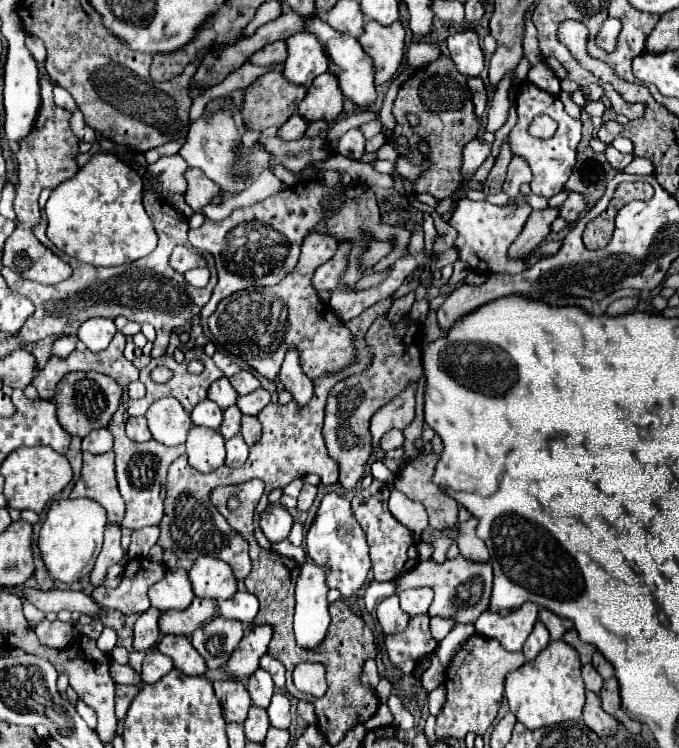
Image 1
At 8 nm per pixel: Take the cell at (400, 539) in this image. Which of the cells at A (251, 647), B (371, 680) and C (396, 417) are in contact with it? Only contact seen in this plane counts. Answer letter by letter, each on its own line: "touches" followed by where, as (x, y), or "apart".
A: apart
B: apart
C: apart

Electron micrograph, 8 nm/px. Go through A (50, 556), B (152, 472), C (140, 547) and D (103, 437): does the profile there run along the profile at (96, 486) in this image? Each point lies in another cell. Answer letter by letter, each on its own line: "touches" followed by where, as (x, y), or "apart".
A: touches (95, 502)
B: touches (118, 486)
C: apart
D: touches (97, 454)

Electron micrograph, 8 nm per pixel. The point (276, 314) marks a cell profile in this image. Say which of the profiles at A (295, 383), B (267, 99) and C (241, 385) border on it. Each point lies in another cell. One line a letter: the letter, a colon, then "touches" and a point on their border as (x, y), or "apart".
A: touches (299, 363)
B: apart
C: touches (250, 370)

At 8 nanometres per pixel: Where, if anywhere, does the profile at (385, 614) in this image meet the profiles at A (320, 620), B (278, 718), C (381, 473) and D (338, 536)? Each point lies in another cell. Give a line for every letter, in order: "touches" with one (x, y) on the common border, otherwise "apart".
A: apart
B: apart
C: apart
D: apart

